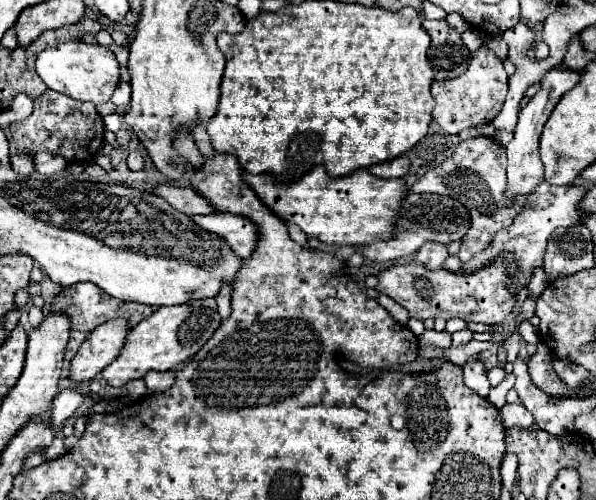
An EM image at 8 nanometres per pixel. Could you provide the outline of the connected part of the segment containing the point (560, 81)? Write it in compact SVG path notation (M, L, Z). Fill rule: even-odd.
M554 66L550 72L546 72L542 76L542 86L534 94L534 98L520 110L520 118L518 118L518 126L514 130L514 138L506 146L506 154L508 154L508 196L530 194L532 188L536 188L544 180L544 164L542 164L540 154L538 154L538 142L540 142L542 128L544 128L548 116L552 114L554 106L558 104L558 100L568 90L572 90L578 84L578 80L580 80L578 72L574 72L570 68Z

